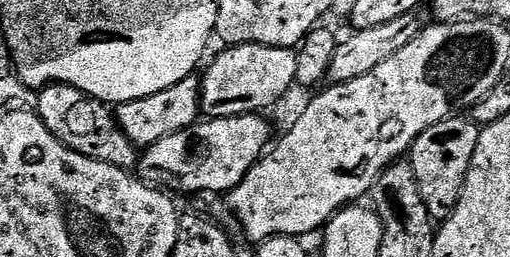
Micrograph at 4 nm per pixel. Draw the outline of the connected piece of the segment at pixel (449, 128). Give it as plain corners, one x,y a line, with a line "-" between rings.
450,117
441,124
435,124
418,137
409,150
410,167
418,179
418,187
427,210
433,217
439,213
443,217
451,215
477,147
480,128
472,120
461,118

